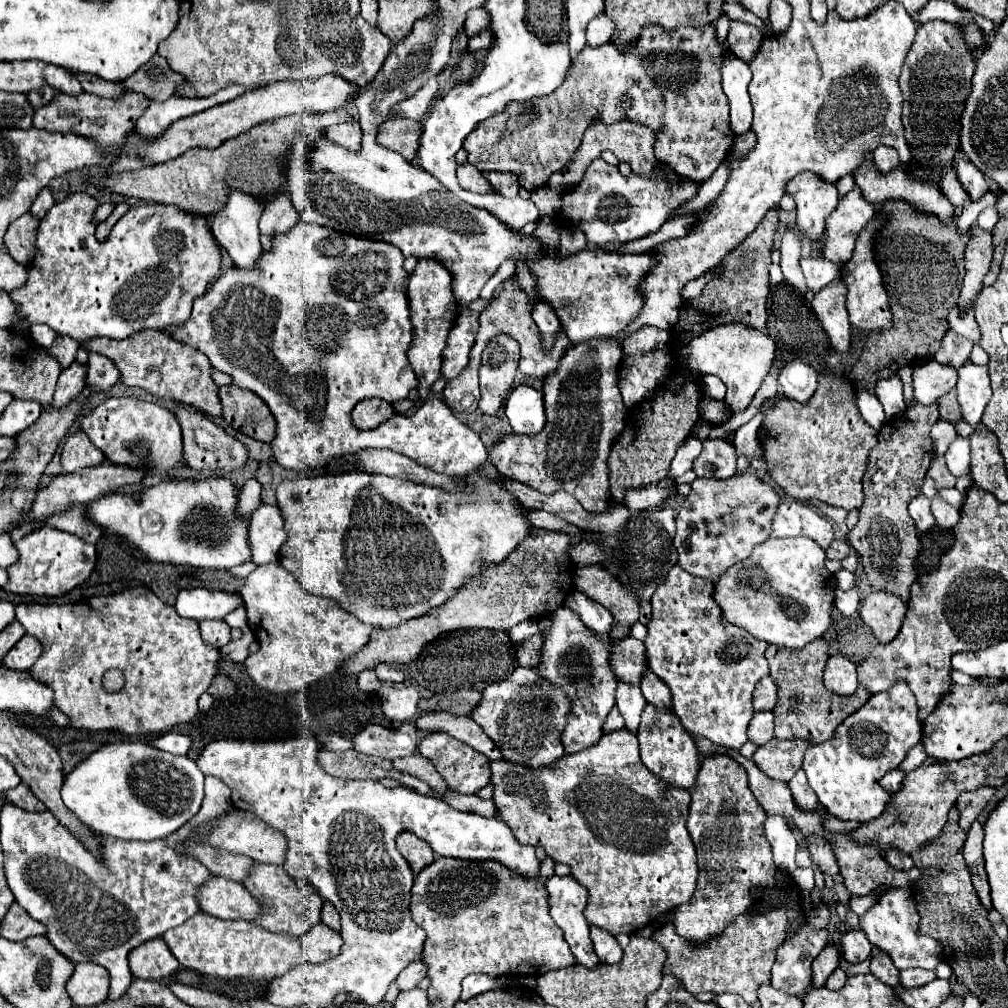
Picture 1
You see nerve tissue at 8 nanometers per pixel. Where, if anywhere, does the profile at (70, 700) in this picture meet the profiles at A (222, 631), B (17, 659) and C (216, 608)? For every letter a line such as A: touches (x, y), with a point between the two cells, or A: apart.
A: touches (204, 639)
B: touches (41, 648)
C: touches (185, 617)

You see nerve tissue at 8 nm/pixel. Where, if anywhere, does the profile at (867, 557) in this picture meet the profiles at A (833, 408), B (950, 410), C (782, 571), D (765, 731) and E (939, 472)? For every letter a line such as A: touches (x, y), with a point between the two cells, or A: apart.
A: touches (866, 469)
B: touches (938, 411)
C: apart
D: apart
E: touches (929, 465)

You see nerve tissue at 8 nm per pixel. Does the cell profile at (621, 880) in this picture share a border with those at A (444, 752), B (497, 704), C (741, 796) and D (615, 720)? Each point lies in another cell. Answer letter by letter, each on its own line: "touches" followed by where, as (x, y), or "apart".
A: touches (490, 771)
B: touches (530, 767)
C: touches (695, 851)
D: touches (613, 731)

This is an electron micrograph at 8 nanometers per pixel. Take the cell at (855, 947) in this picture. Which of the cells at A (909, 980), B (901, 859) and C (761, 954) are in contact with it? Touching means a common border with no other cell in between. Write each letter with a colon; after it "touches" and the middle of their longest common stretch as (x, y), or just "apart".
A: apart
B: apart
C: apart

